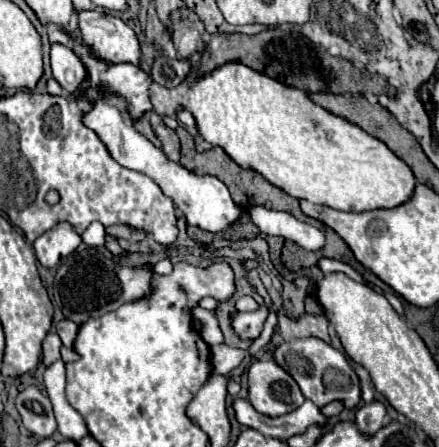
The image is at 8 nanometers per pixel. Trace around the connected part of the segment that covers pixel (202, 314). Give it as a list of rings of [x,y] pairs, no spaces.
[[[194,307],[190,309],[192,315],[196,315],[196,319],[200,319],[204,323],[204,341],[208,345],[216,345],[216,343],[222,343],[222,333],[220,333],[220,327],[218,327],[218,321],[214,317],[214,313],[202,309],[202,307]]]

